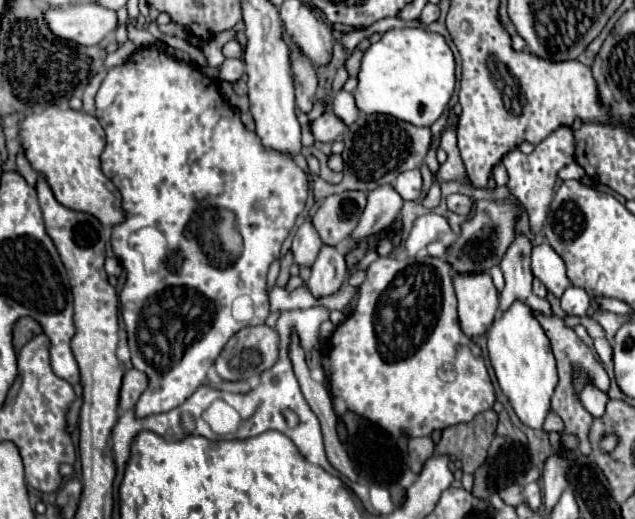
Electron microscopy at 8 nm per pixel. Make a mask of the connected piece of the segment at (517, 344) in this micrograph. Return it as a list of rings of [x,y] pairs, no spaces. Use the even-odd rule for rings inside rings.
[[[515,300],[515,304],[511,304],[507,310],[501,310],[487,330],[487,350],[499,386],[507,394],[515,414],[529,428],[541,428],[557,384],[557,368],[555,356],[551,352],[551,342],[535,318],[533,308],[521,300]]]

